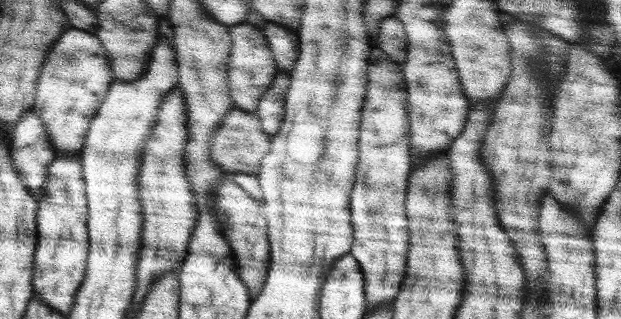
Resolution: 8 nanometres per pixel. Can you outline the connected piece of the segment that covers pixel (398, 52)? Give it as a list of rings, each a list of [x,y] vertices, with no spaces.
[[[387,18],[385,24],[381,24],[377,39],[378,47],[386,52],[391,60],[402,66],[408,56],[408,34],[402,22],[399,19]]]

